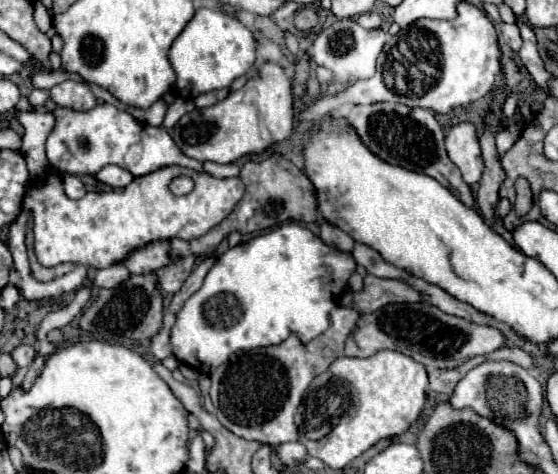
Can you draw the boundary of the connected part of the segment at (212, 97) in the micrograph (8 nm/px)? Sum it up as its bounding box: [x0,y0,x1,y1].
[195,89,229,109]

